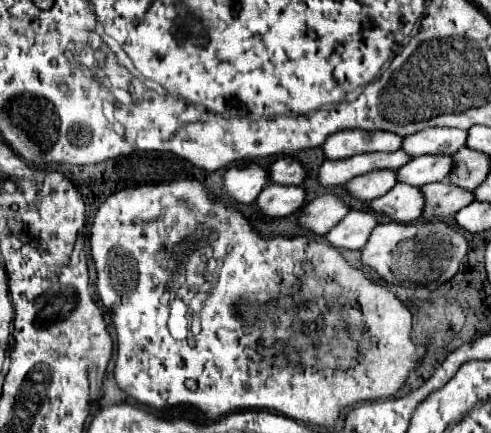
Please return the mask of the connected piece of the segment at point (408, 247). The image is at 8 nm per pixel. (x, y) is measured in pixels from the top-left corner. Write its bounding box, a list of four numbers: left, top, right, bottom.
[362,220,466,290]

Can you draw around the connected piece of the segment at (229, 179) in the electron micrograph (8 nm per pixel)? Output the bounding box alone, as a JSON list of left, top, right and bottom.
[224,164,270,204]

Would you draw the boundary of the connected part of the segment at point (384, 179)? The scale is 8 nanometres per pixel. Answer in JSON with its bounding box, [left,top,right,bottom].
[346,170,396,200]

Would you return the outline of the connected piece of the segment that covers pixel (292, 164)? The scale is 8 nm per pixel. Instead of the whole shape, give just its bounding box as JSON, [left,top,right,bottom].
[270,156,306,186]

